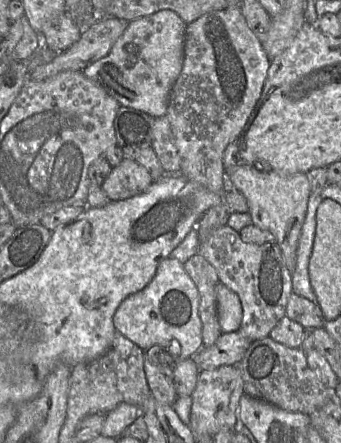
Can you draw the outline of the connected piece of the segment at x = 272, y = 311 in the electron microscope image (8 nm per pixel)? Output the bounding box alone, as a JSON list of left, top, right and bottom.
[199,225,293,342]

